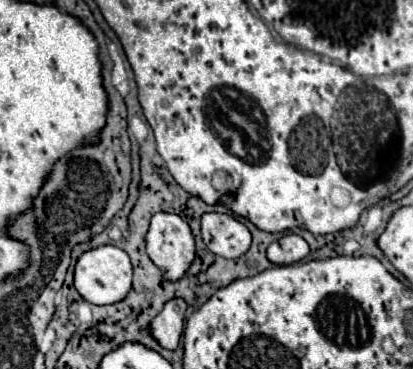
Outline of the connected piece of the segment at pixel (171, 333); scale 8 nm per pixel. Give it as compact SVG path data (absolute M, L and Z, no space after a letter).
M183 298L169 300L163 310L151 322L151 334L159 340L159 344L167 350L175 350L179 346L179 338L183 334L187 302Z

